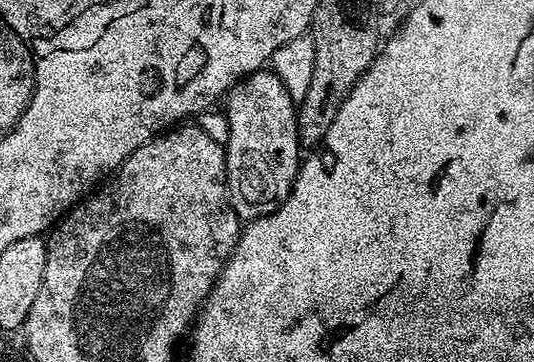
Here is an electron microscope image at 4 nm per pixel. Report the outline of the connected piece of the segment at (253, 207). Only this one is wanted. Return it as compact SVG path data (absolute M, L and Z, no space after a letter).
M268 67L232 86L227 101L228 141L224 158L228 202L241 222L247 223L279 209L294 187L302 160L298 105L282 79Z

